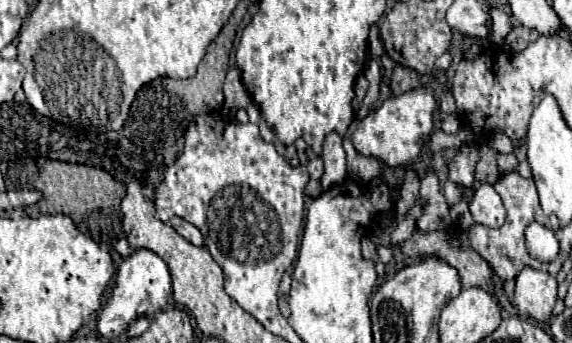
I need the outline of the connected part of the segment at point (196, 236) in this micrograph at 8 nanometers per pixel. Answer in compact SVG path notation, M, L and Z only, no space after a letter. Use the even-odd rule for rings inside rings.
M173 216L171 220L169 220L169 224L185 238L185 240L189 240L191 244L195 244L195 246L203 246L203 236L201 236L201 232L193 226L193 224L189 224L189 222L185 222L183 218L179 218L179 216Z

